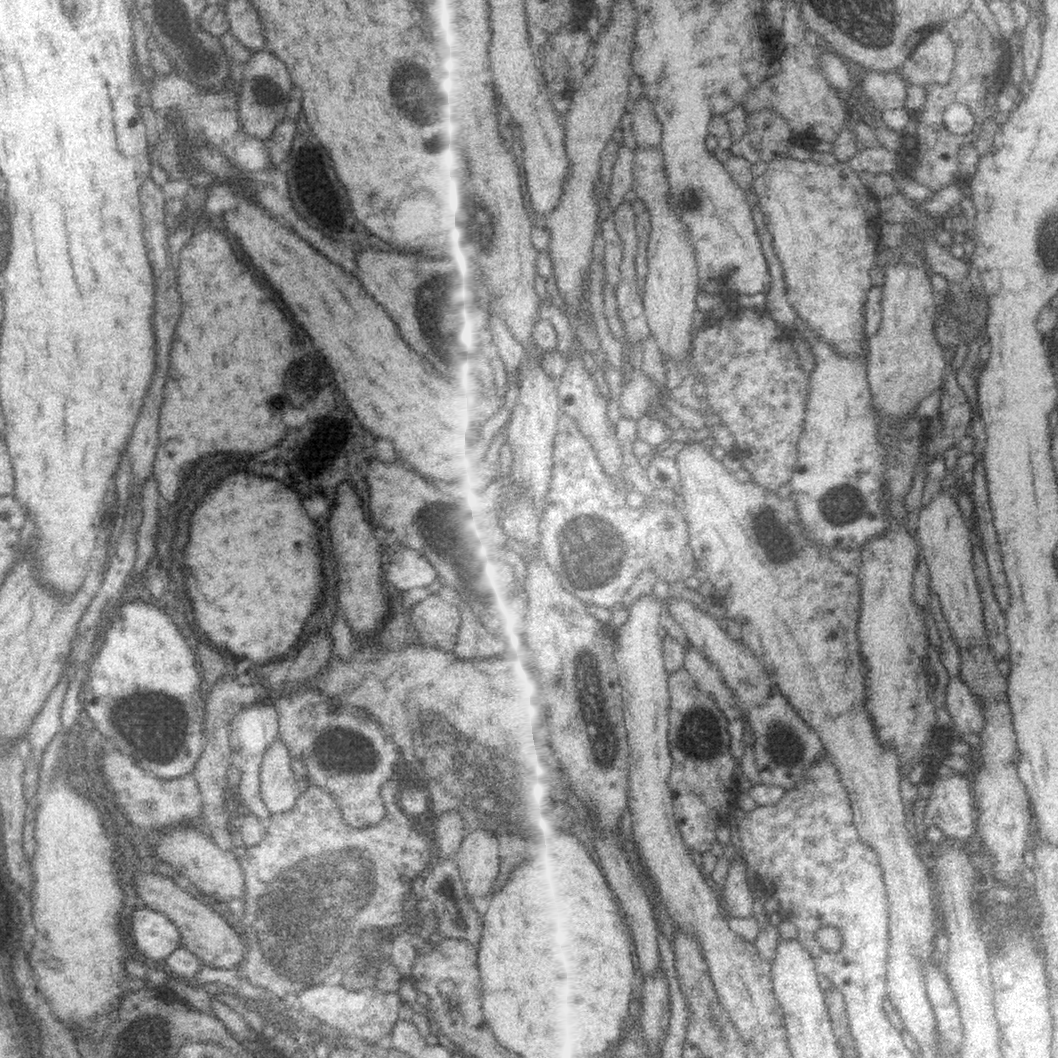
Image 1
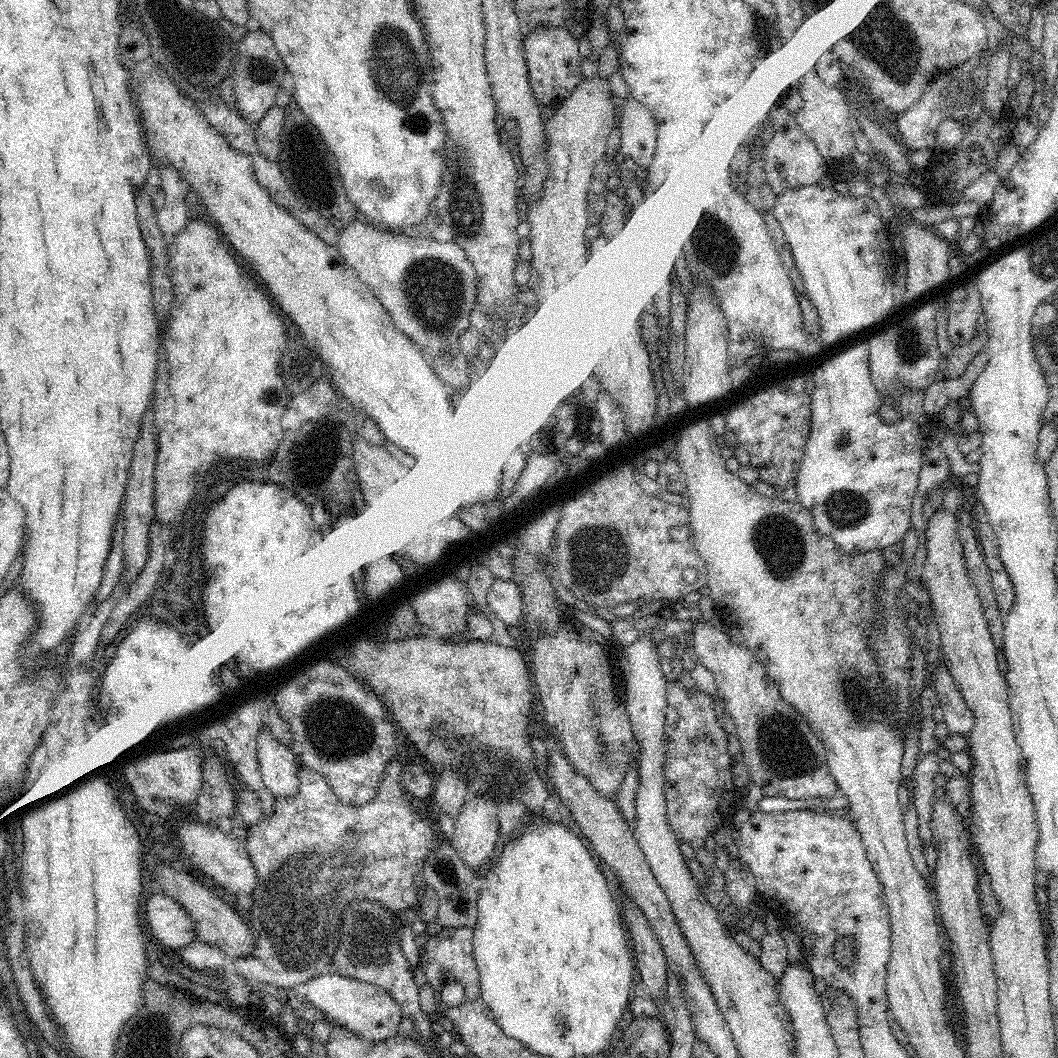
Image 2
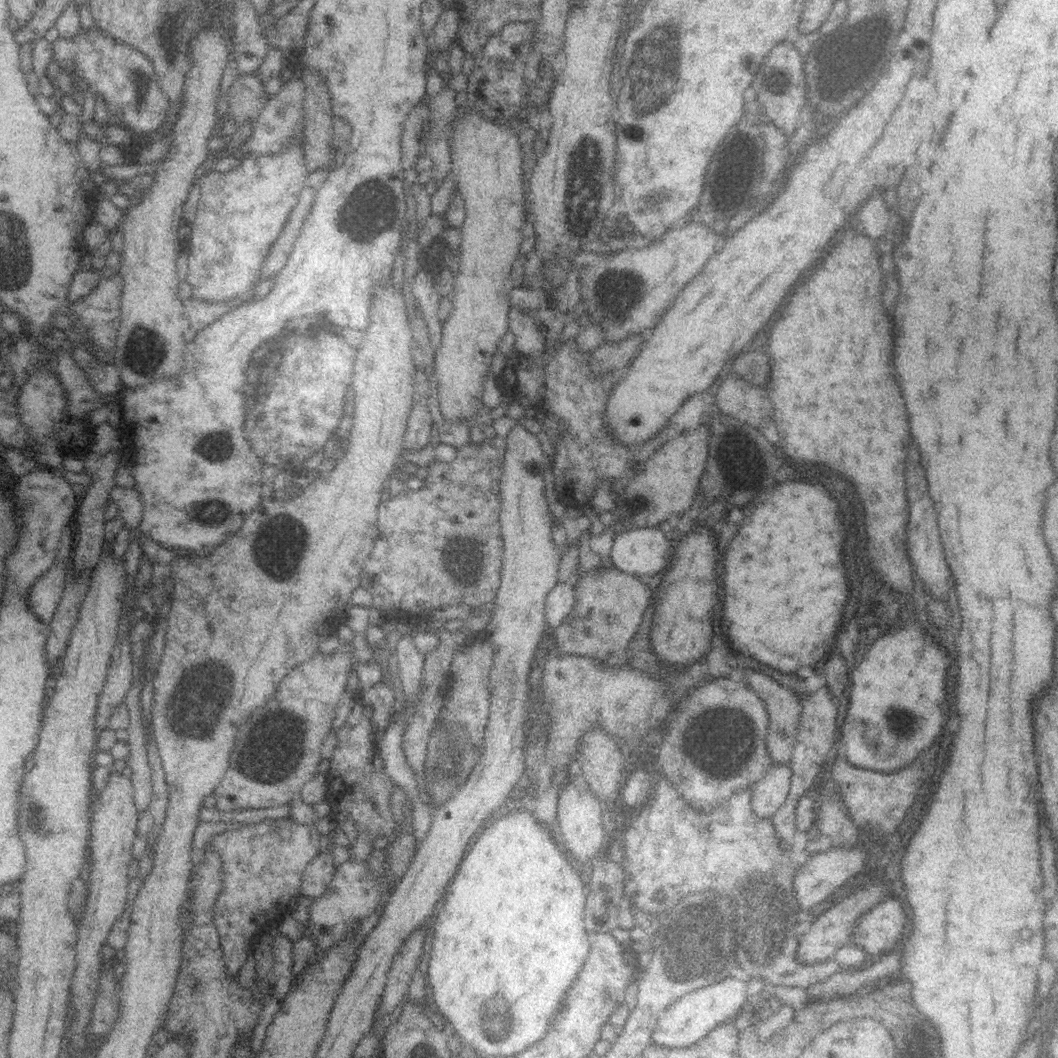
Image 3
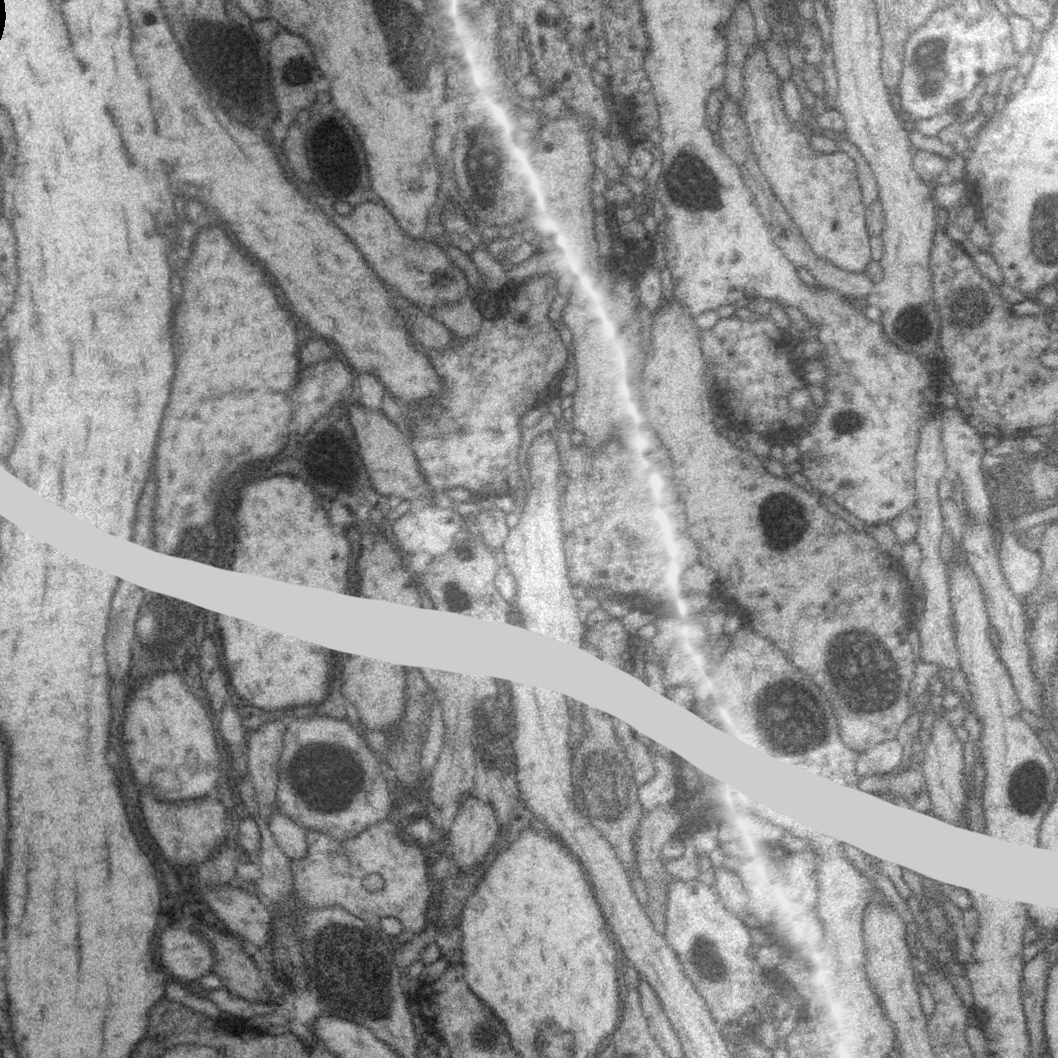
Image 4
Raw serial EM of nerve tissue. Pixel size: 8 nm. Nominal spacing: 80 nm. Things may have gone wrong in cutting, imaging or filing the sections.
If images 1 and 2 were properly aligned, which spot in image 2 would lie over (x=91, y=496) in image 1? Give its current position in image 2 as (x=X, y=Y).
(x=93, y=495)

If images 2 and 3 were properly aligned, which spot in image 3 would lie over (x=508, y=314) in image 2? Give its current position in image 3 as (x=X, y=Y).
(x=536, y=322)

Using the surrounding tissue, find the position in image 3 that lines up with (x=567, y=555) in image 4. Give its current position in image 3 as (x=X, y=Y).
(x=500, y=567)

